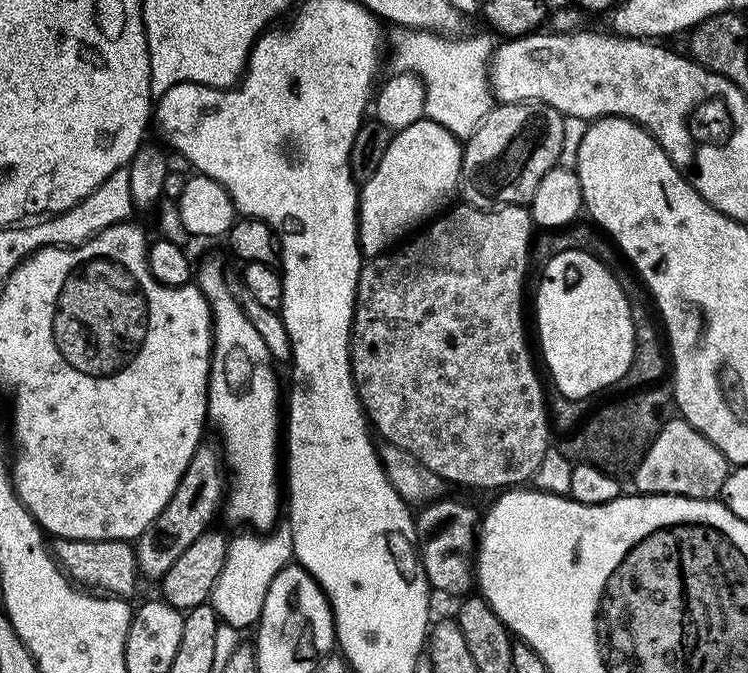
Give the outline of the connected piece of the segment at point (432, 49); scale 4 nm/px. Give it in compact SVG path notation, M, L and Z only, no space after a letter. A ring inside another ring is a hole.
M420 28L400 30L390 40L393 69L396 72L413 72L424 83L427 119L438 122L457 138L473 136L486 114L494 107L490 65L494 51L493 37L448 35L424 32Z

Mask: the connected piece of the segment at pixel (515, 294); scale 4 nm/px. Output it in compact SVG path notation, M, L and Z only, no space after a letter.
M467 202L461 205L461 208L449 207L419 234L383 252L381 256L371 257L361 267L356 287L356 309L352 319L352 377L371 427L377 433L380 431L380 436L385 441L409 451L449 485L465 484L468 488L508 490L513 486L527 485L533 479L542 463L543 455L550 447L550 417L546 391L544 392L543 386L540 385L540 376L532 365L532 356L528 353L527 342L524 341L524 320L520 317L520 299L524 296L524 271L528 268L528 247L532 244L534 221L531 211L523 204L501 204L495 208L474 208Z

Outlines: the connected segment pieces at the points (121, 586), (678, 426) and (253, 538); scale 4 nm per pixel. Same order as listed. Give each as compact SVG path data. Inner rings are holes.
M59 538L54 544L57 564L73 584L117 598L132 598L140 588L142 577L136 549L126 540L71 540Z
M683 418L665 419L658 430L658 438L636 468L635 491L646 496L681 496L691 500L714 500L726 482L730 465L722 450L710 442L690 422Z
M276 526L263 534L240 530L236 537L233 535L229 539L226 563L222 566L222 574L218 574L218 582L214 582L210 601L221 625L252 630L259 624L262 602L266 602L266 590L270 590L270 582L274 582L274 577L294 560L292 529L283 527Z

